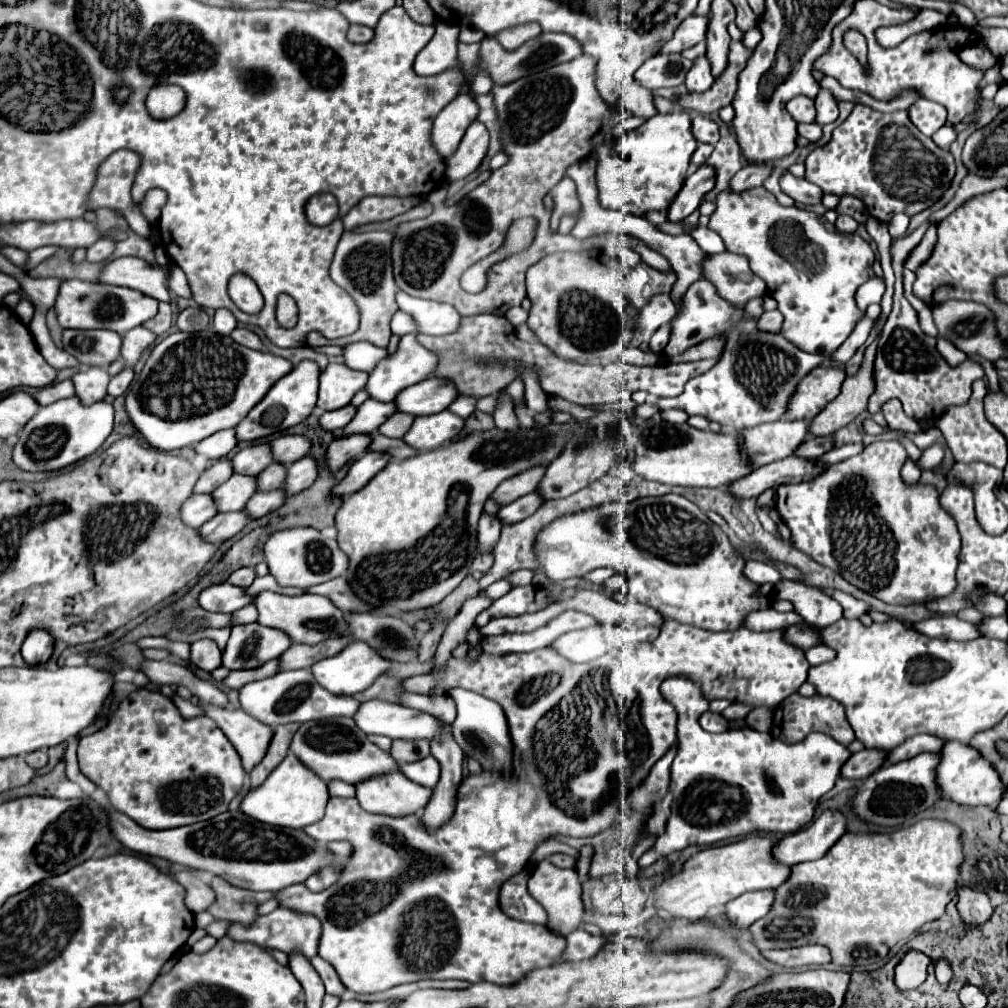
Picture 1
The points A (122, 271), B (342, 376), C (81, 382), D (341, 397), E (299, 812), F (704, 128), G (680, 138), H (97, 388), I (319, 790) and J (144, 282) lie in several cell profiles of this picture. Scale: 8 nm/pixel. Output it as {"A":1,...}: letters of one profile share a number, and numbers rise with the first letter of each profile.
{"A":1,"B":2,"C":3,"D":2,"E":4,"F":5,"G":6,"H":3,"I":4,"J":1}

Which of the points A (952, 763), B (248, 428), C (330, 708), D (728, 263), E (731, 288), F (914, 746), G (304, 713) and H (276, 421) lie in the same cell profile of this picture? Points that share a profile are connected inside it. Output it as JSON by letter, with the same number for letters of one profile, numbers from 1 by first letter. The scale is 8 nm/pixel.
{"A":1,"B":2,"C":3,"D":4,"E":4,"F":5,"G":3,"H":2}

